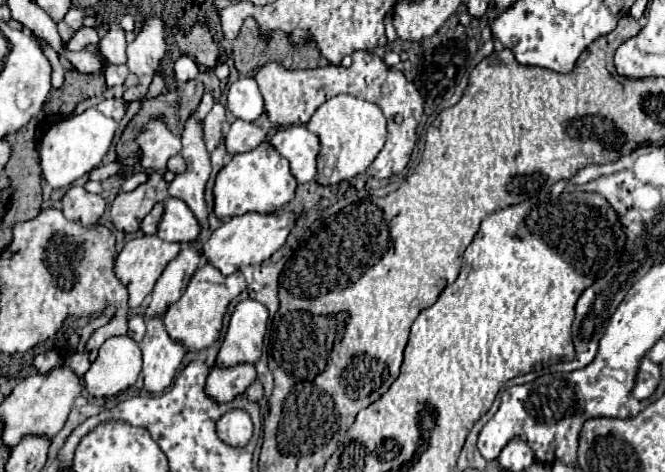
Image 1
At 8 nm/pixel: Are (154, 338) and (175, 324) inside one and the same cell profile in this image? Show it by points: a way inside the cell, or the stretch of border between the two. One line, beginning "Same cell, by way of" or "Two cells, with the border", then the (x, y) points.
Two cells, with the border (162, 317), (165, 329), (167, 330), (169, 337), (171, 337), (171, 339), (175, 343), (179, 343), (179, 345), (182, 345), (186, 349), (186, 351)

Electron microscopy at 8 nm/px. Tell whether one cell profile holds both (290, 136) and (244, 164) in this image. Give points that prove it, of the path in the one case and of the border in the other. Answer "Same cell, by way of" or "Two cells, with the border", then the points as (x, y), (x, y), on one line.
Two cells, with the border (268, 139), (273, 149), (281, 157), (287, 159), (291, 173), (298, 184)

